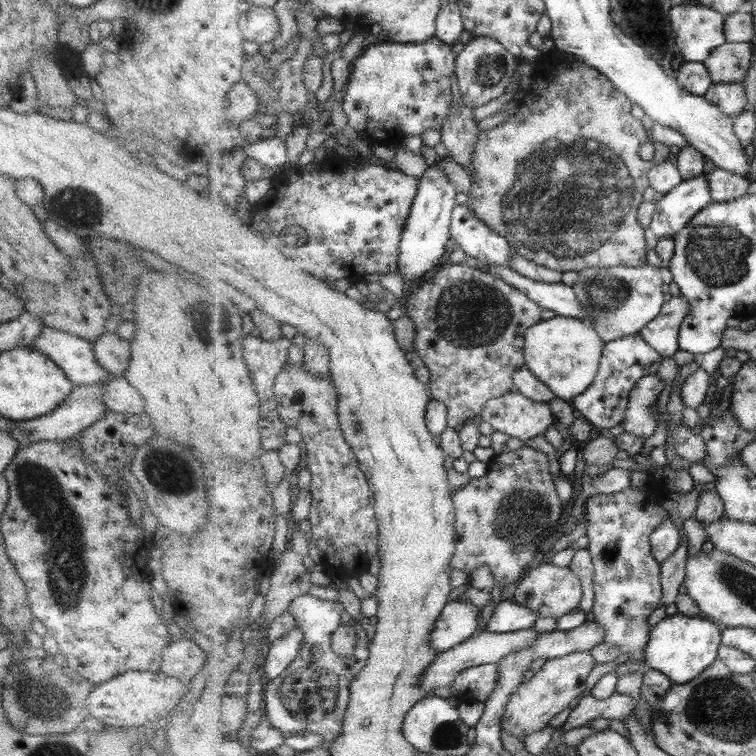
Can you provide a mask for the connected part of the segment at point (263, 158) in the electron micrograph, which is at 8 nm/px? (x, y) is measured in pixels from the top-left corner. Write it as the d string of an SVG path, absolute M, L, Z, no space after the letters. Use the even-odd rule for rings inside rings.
M269 137L252 145L244 145L247 158L256 159L272 170L285 168L288 162L287 139Z

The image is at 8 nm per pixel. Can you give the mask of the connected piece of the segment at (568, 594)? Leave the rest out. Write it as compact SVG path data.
M551 562L536 563L525 573L514 593L514 600L525 604L540 617L560 617L579 609L583 598L581 579L571 568L554 566Z

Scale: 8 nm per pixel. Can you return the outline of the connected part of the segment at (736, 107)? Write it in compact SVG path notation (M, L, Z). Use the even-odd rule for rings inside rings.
M714 84L705 97L711 101L711 104L718 105L724 113L732 117L745 112L745 107L747 107L747 92L745 92L744 84Z

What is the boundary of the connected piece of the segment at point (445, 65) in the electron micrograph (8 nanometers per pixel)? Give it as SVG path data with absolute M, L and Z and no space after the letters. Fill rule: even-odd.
M437 36L423 43L401 44L387 40L368 46L351 63L353 68L344 87L342 109L349 126L355 131L367 132L371 140L383 143L399 143L405 136L422 136L431 129L441 131L447 115L451 114L451 76L456 75L458 66L458 54L453 53L451 47Z

